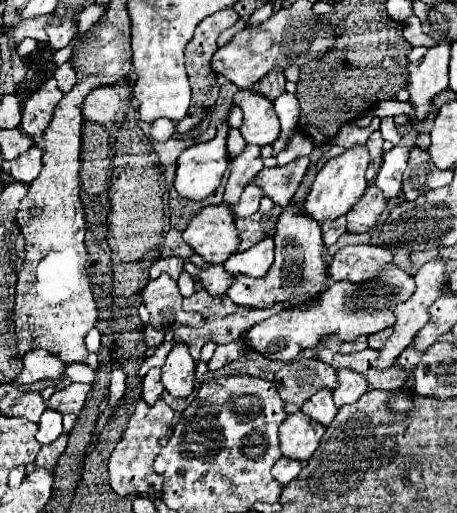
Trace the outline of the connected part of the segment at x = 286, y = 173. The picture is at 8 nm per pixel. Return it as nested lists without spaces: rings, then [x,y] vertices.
[[[308,156],[304,158],[296,158],[294,162],[286,164],[286,166],[276,166],[276,168],[262,168],[260,174],[256,178],[252,178],[252,182],[256,186],[260,186],[264,190],[266,196],[270,196],[274,200],[274,204],[290,204],[294,192],[298,190],[298,184],[308,168],[310,160]]]

